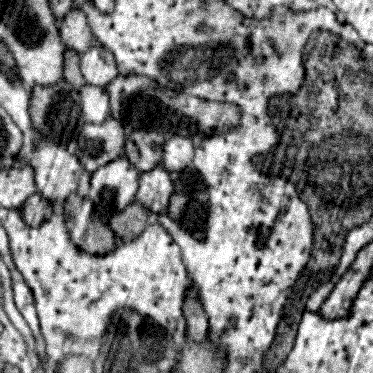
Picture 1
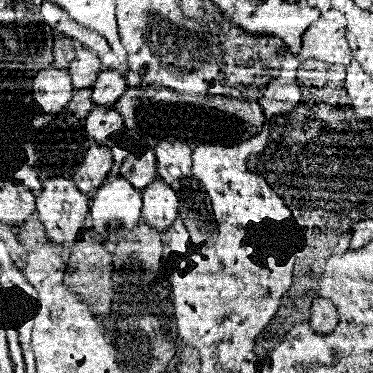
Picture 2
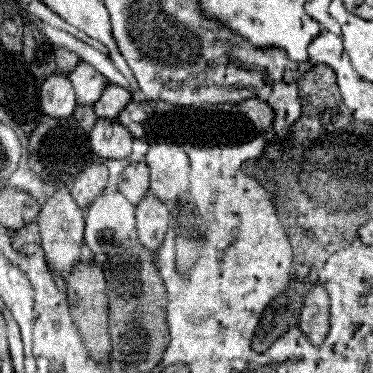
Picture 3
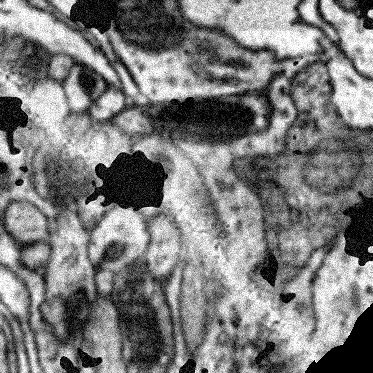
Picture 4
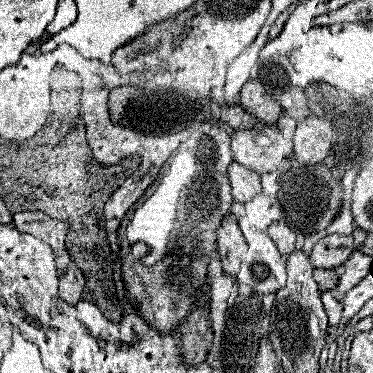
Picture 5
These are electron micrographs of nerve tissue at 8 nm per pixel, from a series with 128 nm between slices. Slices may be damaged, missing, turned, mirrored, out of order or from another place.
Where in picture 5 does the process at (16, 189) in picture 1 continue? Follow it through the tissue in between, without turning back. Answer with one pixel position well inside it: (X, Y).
(330, 251)

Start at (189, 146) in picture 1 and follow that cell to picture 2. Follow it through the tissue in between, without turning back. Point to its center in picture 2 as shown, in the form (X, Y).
(174, 158)

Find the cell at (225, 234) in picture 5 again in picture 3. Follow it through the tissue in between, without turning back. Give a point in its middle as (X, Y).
(153, 223)

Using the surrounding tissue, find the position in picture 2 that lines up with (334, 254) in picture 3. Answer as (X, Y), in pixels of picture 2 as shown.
(329, 251)

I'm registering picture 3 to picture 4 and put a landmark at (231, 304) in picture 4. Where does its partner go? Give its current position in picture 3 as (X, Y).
(221, 300)

